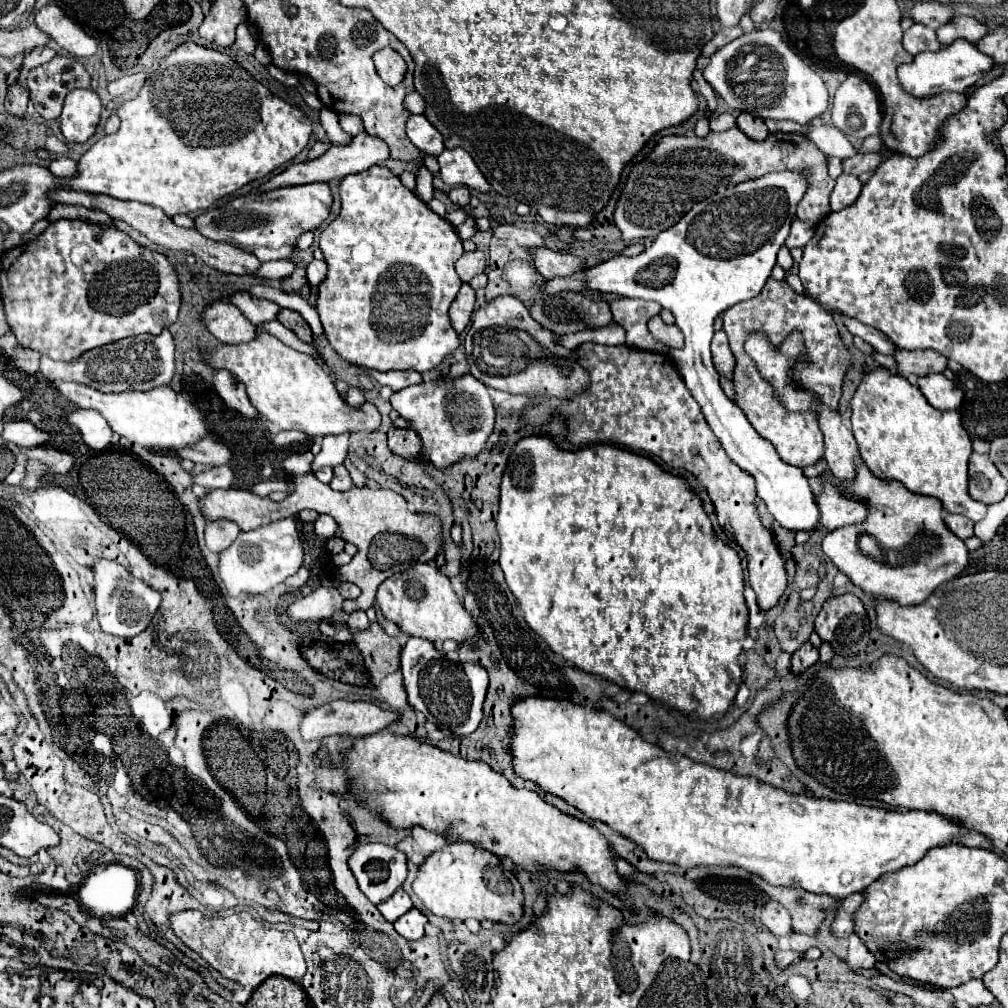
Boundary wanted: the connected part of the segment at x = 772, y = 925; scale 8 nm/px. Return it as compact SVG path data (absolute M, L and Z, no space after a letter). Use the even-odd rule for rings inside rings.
M769 901L763 911L761 911L761 921L763 925L777 937L789 935L793 931L791 927L791 917L789 911L783 905L777 905L777 901Z

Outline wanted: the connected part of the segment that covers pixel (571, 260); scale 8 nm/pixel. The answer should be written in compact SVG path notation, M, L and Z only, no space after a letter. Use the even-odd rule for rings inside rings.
M537 247L537 249L529 249L531 257L533 257L533 265L535 269L545 277L569 277L569 273L577 273L577 269L585 269L583 259L569 255L569 253L561 253L561 251L551 251L547 247Z

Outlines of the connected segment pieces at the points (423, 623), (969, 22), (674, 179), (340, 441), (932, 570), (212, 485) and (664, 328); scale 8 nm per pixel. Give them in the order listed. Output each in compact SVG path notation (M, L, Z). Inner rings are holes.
M417 565L415 569L391 575L379 585L377 601L383 615L397 623L397 627L411 637L421 637L427 641L455 639L463 643L477 635L477 629L463 607L463 601L453 591L449 579L433 565Z
M955 17L949 25L937 29L937 37L941 45L951 45L957 39L965 39L969 43L977 43L989 33L989 29L979 23L975 17Z
M729 129L723 133L711 131L705 139L695 135L663 137L655 149L631 169L617 203L615 225L621 229L623 241L655 239L661 231L673 227L693 207L693 203L727 189L729 183L737 185L771 171L805 173L807 191L797 205L797 219L817 223L831 213L829 195L835 187L835 179L827 173L825 153L821 153L813 141L781 131L769 133L765 141L753 141L741 129Z
M341 433L341 435L327 435L323 437L323 447L321 453L315 457L313 461L313 471L323 467L323 465L339 465L343 463L345 455L347 455L347 441L349 441L349 433Z
M865 465L857 467L857 477L847 489L855 495L867 497L869 517L865 525L847 525L829 531L823 539L823 553L865 593L883 595L901 605L915 605L925 601L937 585L957 577L967 567L969 551L959 537L949 533L941 519L943 507L939 501L933 501L933 497L909 493L909 489L897 485L897 481L885 485L885 481L877 481ZM863 533L875 537L877 545L883 549L883 561L861 553L859 537Z
M229 465L221 467L207 467L205 471L191 477L193 483L199 483L205 489L229 489L233 483L233 471Z
M655 315L649 321L649 331L655 335L655 339L663 341L665 345L669 345L673 349L681 349L681 345L683 345L681 329L677 329L677 325L665 325L659 315Z

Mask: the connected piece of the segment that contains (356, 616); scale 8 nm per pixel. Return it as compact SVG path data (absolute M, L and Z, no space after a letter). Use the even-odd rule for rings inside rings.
M353 611L349 621L347 621L347 625L351 629L357 629L357 631L363 631L367 627L367 623L369 623L369 619L367 619L367 615L363 611Z

